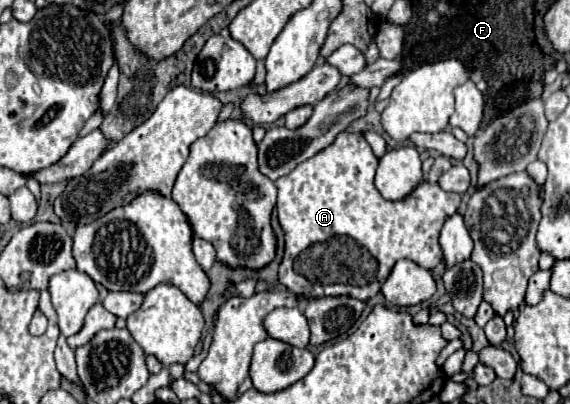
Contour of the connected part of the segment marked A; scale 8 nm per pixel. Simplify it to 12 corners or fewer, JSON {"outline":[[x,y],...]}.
{"outline":[[364,134],[276,180],[280,282],[368,300],[428,270],[460,194],[388,202]]}

